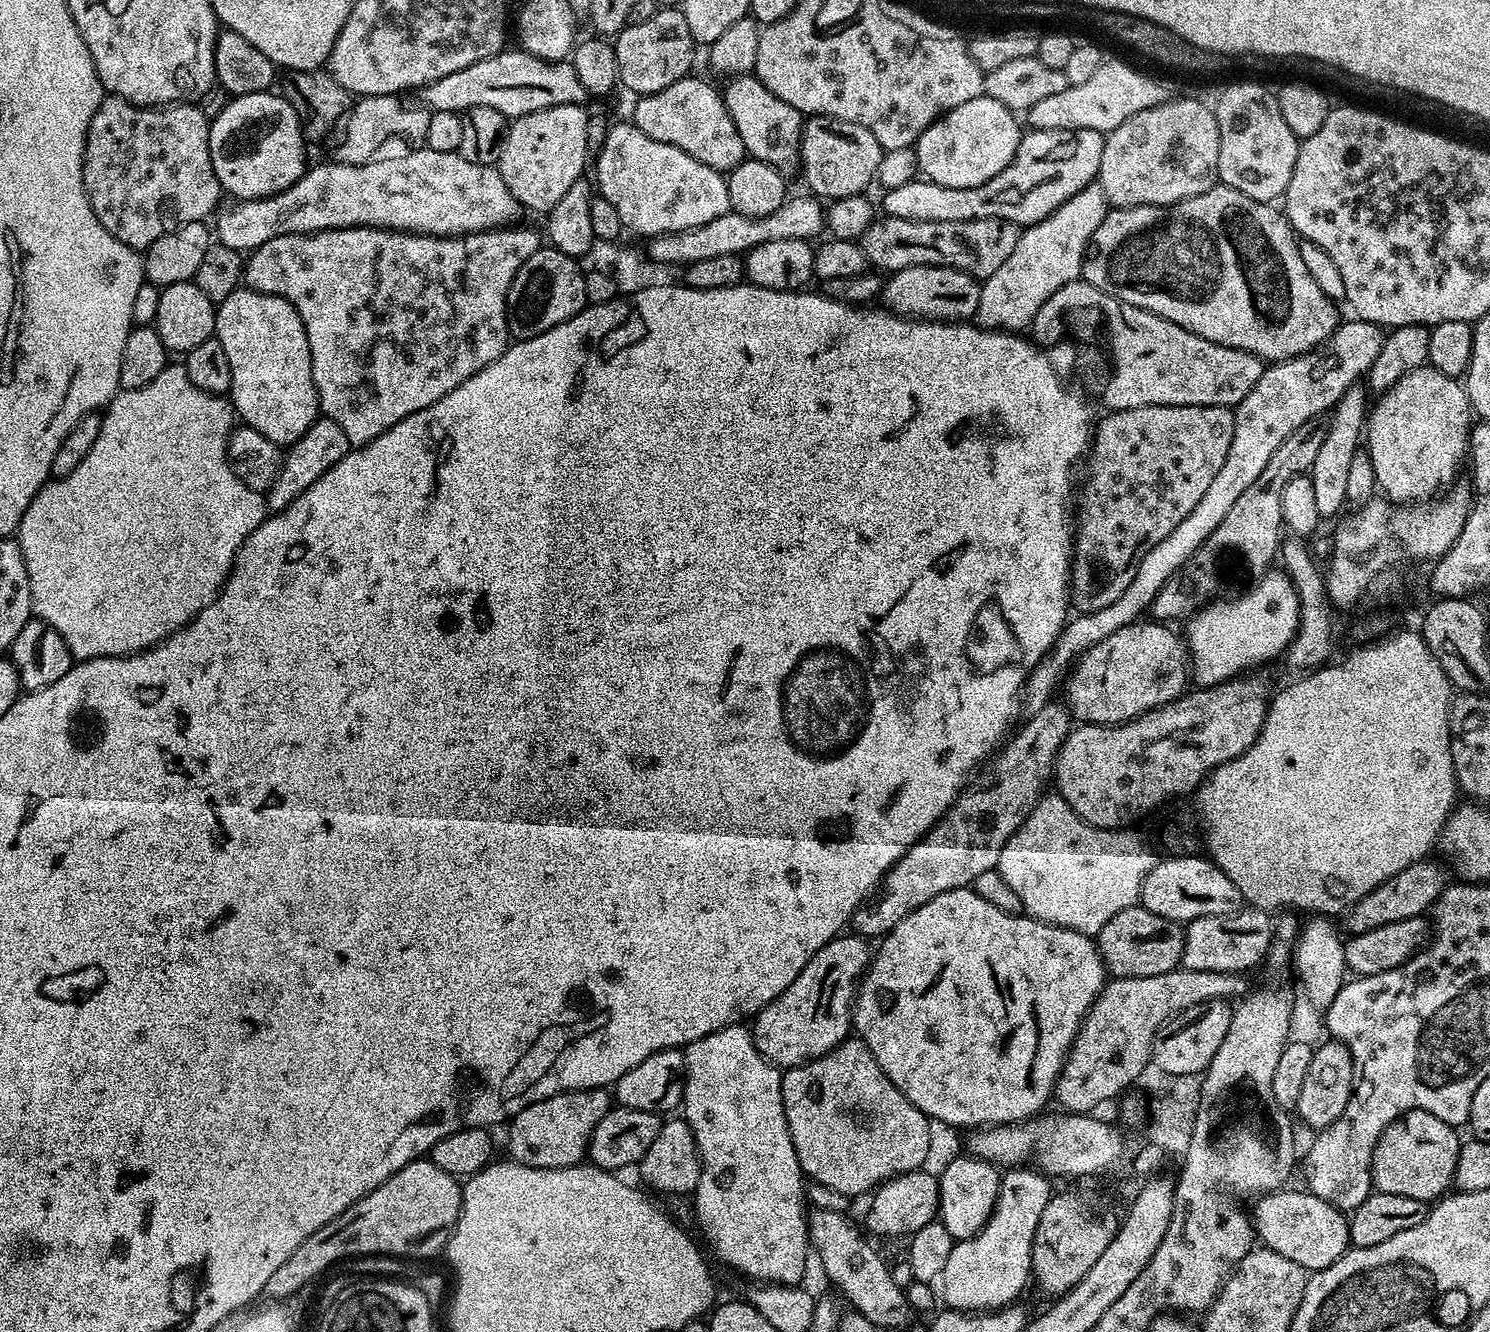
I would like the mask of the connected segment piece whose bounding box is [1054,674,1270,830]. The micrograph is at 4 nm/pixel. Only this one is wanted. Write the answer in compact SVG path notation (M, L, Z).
M1245 674L1225 684L1197 687L1161 708L1135 716L1125 724L1085 724L1073 727L1056 755L1054 788L1082 820L1095 828L1124 830L1175 796L1195 793L1218 766L1238 758L1258 738L1270 703L1268 684L1260 674Z

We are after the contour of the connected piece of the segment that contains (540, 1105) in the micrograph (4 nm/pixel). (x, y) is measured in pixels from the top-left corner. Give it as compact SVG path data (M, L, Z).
M579 1088L573 1092L559 1092L542 1102L534 1102L512 1117L507 1125L507 1155L526 1167L574 1167L587 1157L594 1126L602 1122L613 1104L608 1088Z

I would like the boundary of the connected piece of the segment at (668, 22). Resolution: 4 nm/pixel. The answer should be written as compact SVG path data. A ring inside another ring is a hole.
M657 7L654 18L629 24L616 35L614 43L620 84L635 94L666 90L666 86L689 75L693 71L692 59L698 51L698 45L690 34L690 26L686 26L686 18L679 7Z

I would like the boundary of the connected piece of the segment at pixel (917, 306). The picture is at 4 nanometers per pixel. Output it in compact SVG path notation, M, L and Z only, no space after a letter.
M910 266L891 273L882 284L882 304L898 316L917 320L968 322L978 310L981 281L957 268L942 266Z

